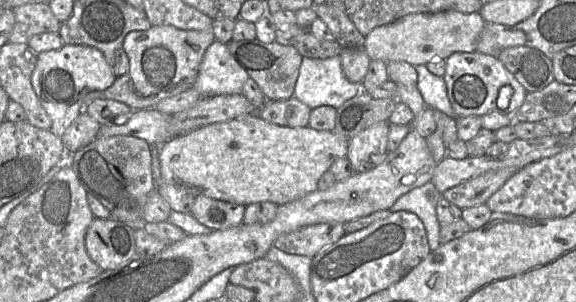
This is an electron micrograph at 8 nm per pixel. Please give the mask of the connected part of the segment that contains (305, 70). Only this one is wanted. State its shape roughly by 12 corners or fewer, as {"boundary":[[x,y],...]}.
{"boundary":[[340,55],[302,57],[293,96],[336,109],[361,91]]}

